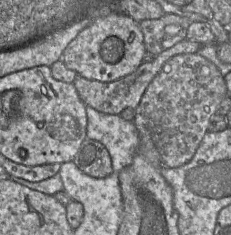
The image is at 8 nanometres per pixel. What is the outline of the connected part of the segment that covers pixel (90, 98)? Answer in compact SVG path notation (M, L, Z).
M184 39L171 48L164 50L154 57L150 62L143 62L134 72L113 82L101 82L89 80L80 75L76 75L73 85L75 86L80 99L88 106L106 114L120 114L126 108L133 108L139 105L140 100L148 85L160 71L163 64L174 55L195 53L200 48L198 42Z

